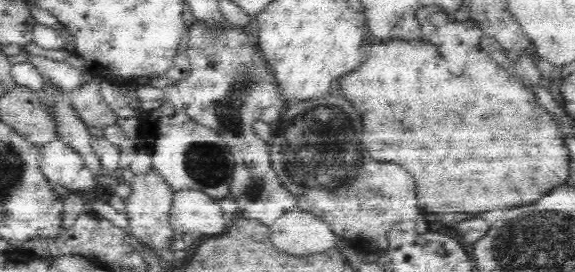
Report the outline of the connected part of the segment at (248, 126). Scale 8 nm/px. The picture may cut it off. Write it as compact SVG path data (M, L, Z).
M225 16L214 27L205 17L195 17L186 37L193 72L174 86L164 87L163 101L168 100L189 118L221 136L234 160L229 196L237 202L241 217L271 226L278 216L300 208L300 196L285 188L271 164L270 144L253 130L263 110L284 102L280 80L261 47L260 31L256 25L241 27L231 23Z

